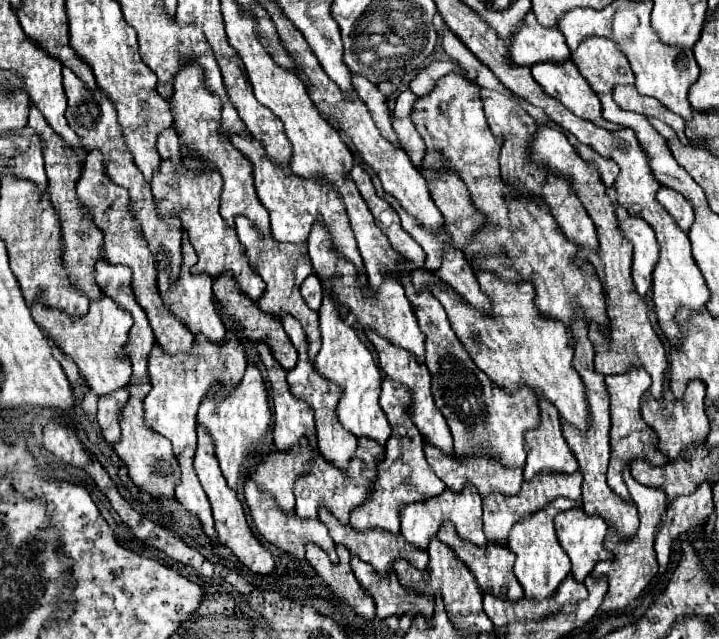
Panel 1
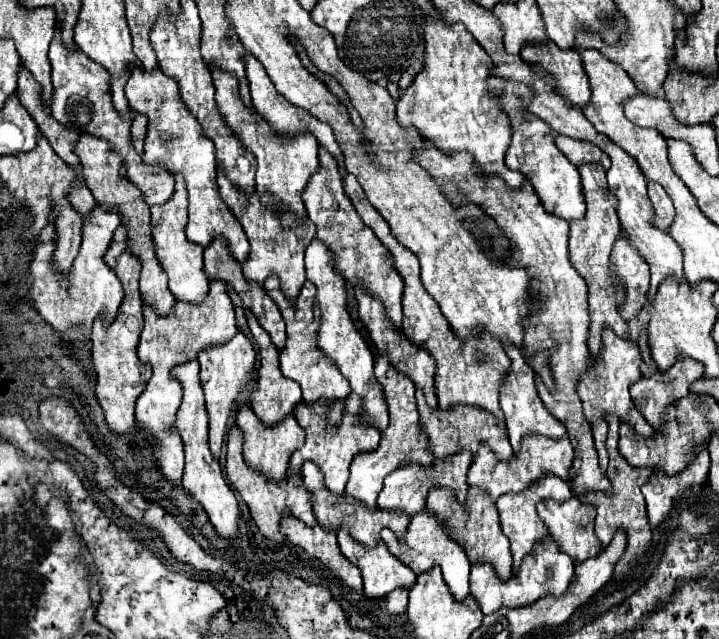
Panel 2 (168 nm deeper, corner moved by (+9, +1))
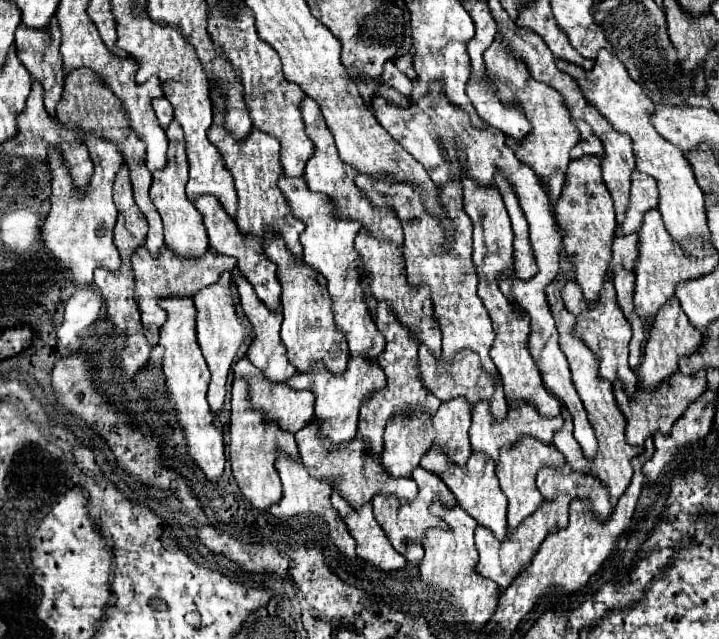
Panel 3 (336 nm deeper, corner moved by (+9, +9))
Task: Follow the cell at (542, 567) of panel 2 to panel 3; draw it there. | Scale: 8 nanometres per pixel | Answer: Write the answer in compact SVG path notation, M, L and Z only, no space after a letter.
M554 496L554 500L544 500L542 508L538 508L538 512L534 512L534 516L528 516L522 524L518 524L518 528L514 528L514 532L510 532L510 528L506 530L506 540L496 540L496 536L490 536L490 532L486 532L486 528L478 526L474 536L476 536L476 548L480 552L480 560L478 560L478 572L490 580L494 580L500 590L508 588L512 584L512 580L518 574L520 564L526 564L532 560L534 552L540 548L542 540L546 538L546 534L552 528L564 528L568 524L568 504L570 504L570 496Z

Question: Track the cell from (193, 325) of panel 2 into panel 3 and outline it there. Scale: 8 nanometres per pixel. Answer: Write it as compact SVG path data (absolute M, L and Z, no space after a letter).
M138 246L138 250L134 250L132 254L132 270L134 270L134 280L136 280L136 296L138 296L138 304L140 304L140 314L142 314L142 324L150 326L162 326L166 322L166 312L158 306L158 298L162 296L194 296L194 292L198 292L204 286L214 284L220 274L224 270L232 270L236 266L236 260L230 256L218 256L218 252L214 252L212 248L206 250L206 256L202 256L202 260L174 260L174 256L170 256L170 250L164 246L162 248L162 256L158 256L158 260L154 260L154 256L150 256L150 252L146 252L146 246Z

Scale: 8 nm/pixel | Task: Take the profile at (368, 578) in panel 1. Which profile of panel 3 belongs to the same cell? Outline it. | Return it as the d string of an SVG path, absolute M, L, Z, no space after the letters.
M332 492L332 504L340 512L350 534L356 538L356 554L362 560L368 560L370 564L386 572L406 566L406 558L394 550L390 540L386 540L386 532L382 532L382 526L376 522L372 504L350 508L350 504L346 504L346 500L338 496L338 492Z

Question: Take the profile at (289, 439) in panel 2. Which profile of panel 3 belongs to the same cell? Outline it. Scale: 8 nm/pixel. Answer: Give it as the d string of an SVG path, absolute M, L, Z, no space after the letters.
M240 358L238 364L234 366L234 376L238 378L246 378L250 382L250 404L256 410L262 410L268 418L278 420L280 428L286 432L298 432L300 428L304 428L312 418L314 418L314 394L310 390L306 392L298 392L298 390L290 390L288 384L270 384L270 380L266 380L250 362L248 358Z

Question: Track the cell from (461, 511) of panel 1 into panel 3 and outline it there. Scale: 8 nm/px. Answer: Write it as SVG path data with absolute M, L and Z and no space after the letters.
M450 400L446 404L440 404L440 408L434 412L434 416L414 416L414 412L406 412L406 416L394 416L394 420L390 420L390 424L386 424L386 432L384 432L384 450L382 450L382 464L386 468L388 474L392 474L394 478L412 476L412 470L418 466L422 454L434 444L438 442L448 458L458 464L464 466L466 460L470 458L470 436L468 436L468 428L470 428L470 404L466 404L466 400Z

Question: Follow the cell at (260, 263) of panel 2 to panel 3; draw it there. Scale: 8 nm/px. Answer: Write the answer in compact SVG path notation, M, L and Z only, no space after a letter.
M212 88L210 92L214 100L214 122L208 130L208 140L216 144L216 148L222 152L226 168L234 176L234 186L238 192L238 214L236 214L238 228L244 234L254 234L262 238L264 228L268 226L286 240L286 246L292 254L302 256L302 244L298 236L306 226L290 212L290 206L286 204L286 198L282 196L276 184L282 172L282 166L278 164L278 140L274 136L266 136L266 132L258 132L258 128L252 128L252 134L246 136L246 140L234 140L234 136L230 136L226 128L222 128L222 108L226 108L226 104L222 104L222 96L218 96L218 88Z

